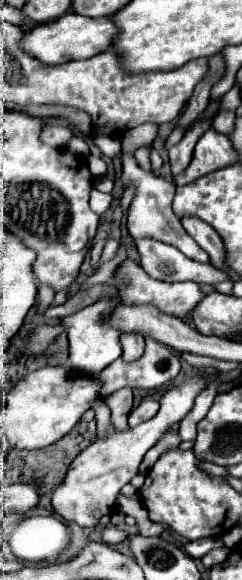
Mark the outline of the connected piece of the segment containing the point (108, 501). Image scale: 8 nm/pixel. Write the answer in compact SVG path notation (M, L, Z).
M191 378L185 384L173 386L165 392L161 398L161 410L155 418L127 430L111 430L105 436L97 436L91 446L87 446L69 466L63 482L51 496L53 512L67 522L77 522L79 526L95 526L97 520L105 514L113 512L113 506L117 504L119 490L139 472L139 464L145 456L145 452L157 444L157 440L163 436L163 432L175 424L181 422L187 412L193 408L193 400L203 390L205 378Z

